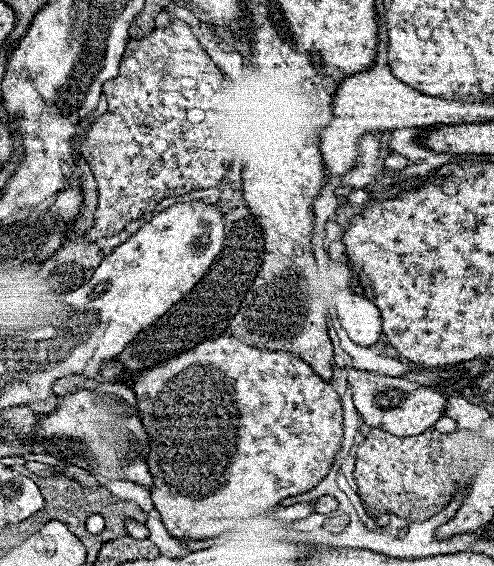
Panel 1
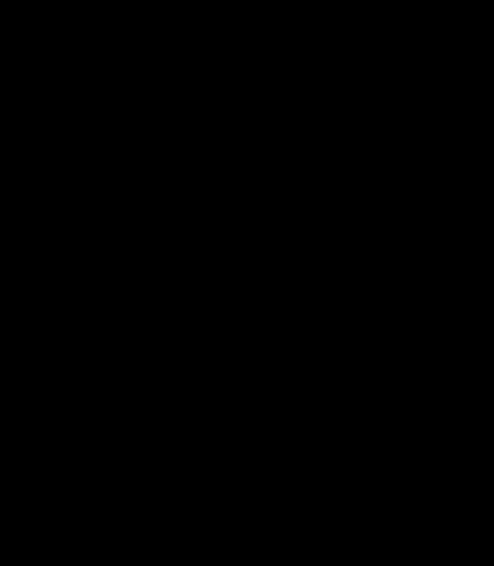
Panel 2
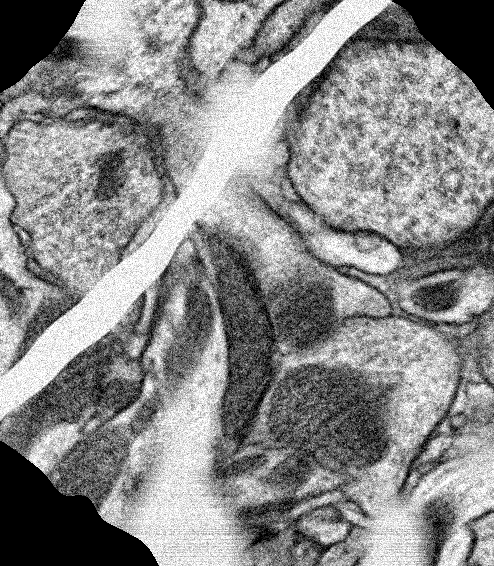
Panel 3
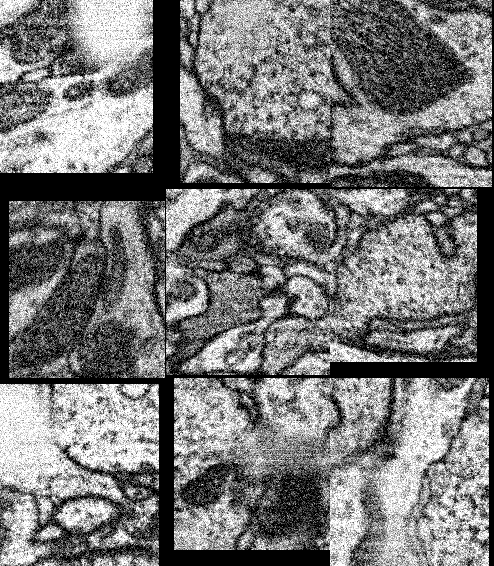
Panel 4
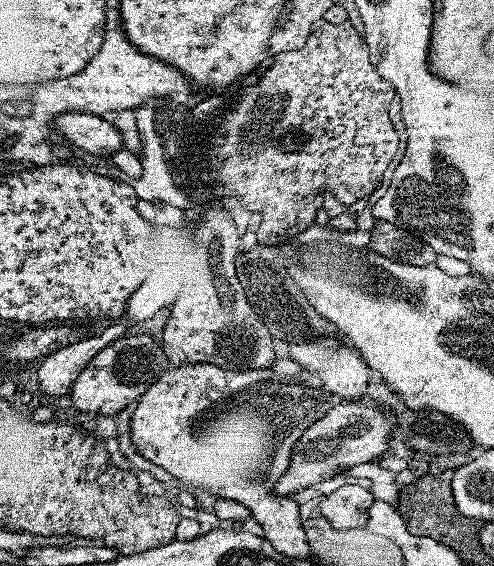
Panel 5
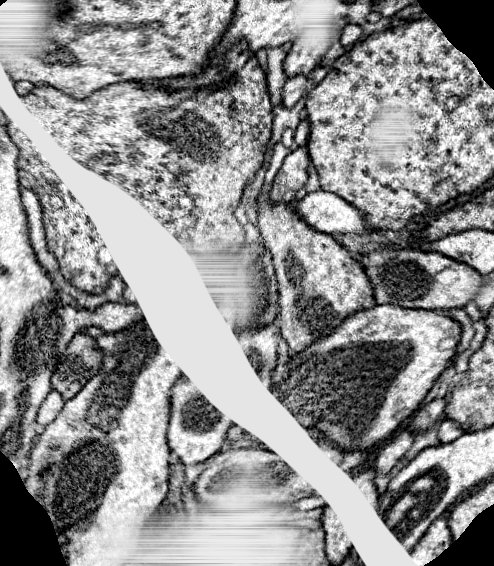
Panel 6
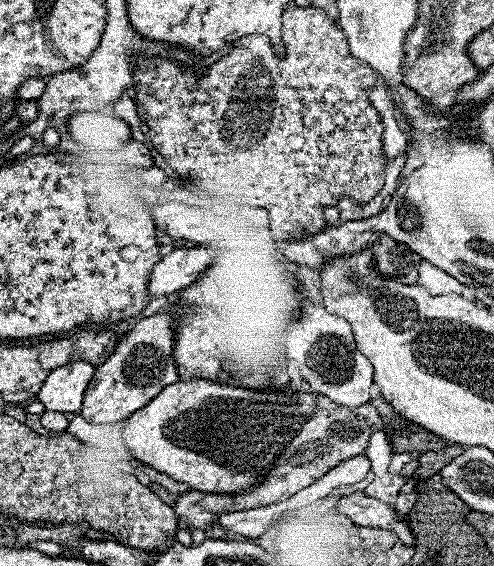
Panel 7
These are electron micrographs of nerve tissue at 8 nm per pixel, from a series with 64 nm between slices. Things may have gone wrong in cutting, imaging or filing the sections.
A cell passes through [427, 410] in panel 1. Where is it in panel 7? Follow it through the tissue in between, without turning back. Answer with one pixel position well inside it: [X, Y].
[140, 365]

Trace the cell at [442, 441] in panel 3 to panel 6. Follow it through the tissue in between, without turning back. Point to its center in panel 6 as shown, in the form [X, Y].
[395, 451]

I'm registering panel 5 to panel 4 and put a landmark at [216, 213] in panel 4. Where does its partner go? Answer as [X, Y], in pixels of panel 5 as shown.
[442, 402]

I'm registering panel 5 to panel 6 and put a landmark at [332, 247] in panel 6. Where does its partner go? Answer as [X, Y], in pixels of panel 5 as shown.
[179, 309]

